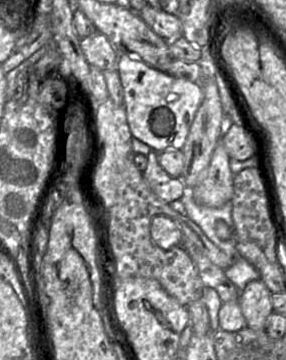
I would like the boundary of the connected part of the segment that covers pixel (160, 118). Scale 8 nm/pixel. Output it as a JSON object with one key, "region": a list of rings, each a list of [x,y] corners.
{"region":[[[122,54],[116,64],[124,94],[124,107],[132,137],[157,153],[182,150],[189,128],[201,102],[200,84],[160,71],[136,56]]]}

